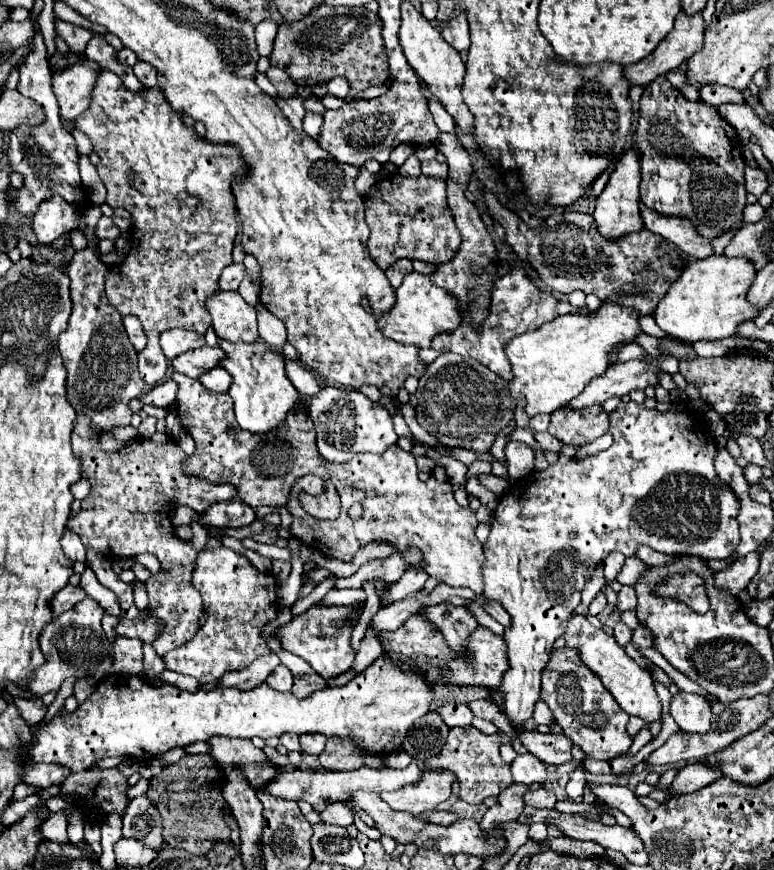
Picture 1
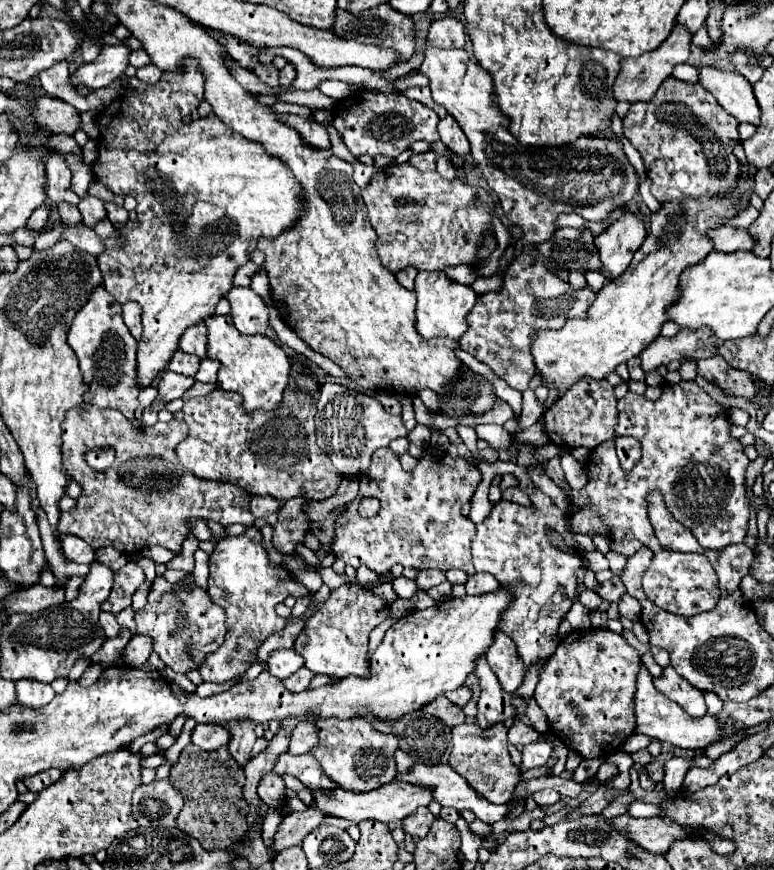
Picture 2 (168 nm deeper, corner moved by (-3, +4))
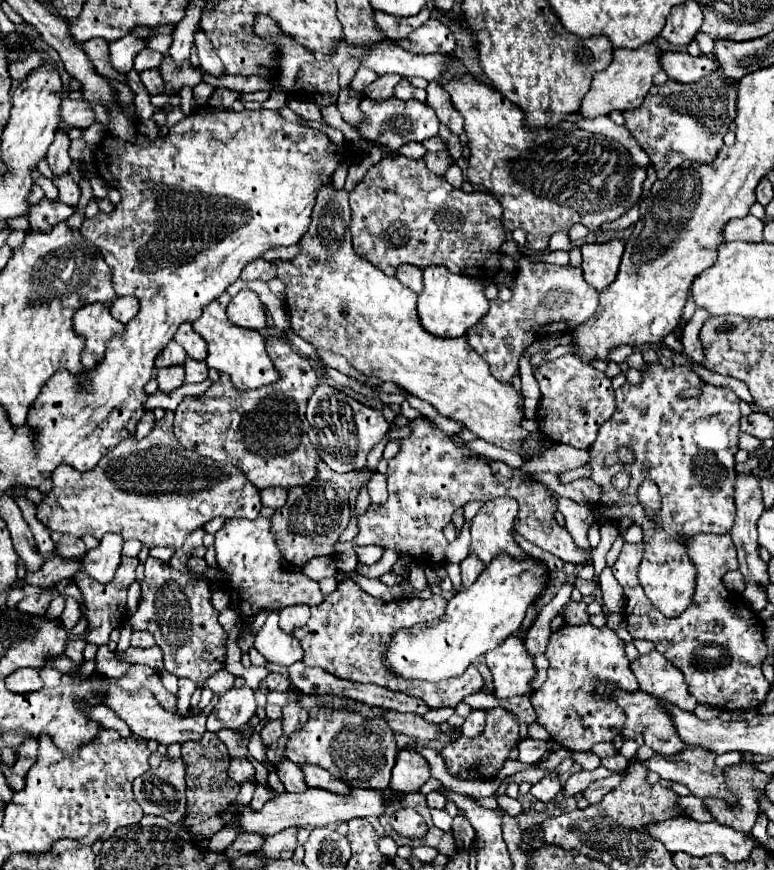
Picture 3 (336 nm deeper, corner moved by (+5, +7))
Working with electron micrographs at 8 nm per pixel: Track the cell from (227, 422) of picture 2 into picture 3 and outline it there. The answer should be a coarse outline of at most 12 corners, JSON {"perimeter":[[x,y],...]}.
{"perimeter":[[283,337],[279,381],[237,393],[221,375],[175,409],[185,449],[257,489],[309,485],[319,385]]}

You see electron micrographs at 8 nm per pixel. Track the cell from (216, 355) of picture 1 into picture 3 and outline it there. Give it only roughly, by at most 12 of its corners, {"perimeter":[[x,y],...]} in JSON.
{"perimeter":[[171,341],[155,359],[157,367],[183,365],[187,353]]}

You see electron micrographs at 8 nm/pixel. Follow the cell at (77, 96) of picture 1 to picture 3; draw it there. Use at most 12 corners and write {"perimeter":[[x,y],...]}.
{"perimeter":[[137,35],[121,37],[109,45],[111,65],[117,73],[133,69],[135,53],[145,49]]}

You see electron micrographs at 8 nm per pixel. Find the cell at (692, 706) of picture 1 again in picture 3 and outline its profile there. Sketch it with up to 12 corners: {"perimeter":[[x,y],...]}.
{"perimeter":[[661,653],[631,661],[639,687],[685,711],[697,707]]}

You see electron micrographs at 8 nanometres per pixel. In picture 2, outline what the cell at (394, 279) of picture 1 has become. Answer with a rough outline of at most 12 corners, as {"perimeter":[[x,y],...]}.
{"perimeter":[[409,268],[397,272],[397,280],[407,290],[413,290],[417,270]]}

